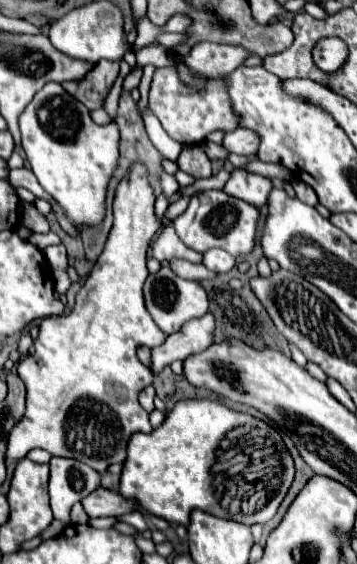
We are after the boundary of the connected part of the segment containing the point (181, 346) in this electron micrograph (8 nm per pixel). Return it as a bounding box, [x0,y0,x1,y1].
[152,313,216,373]

